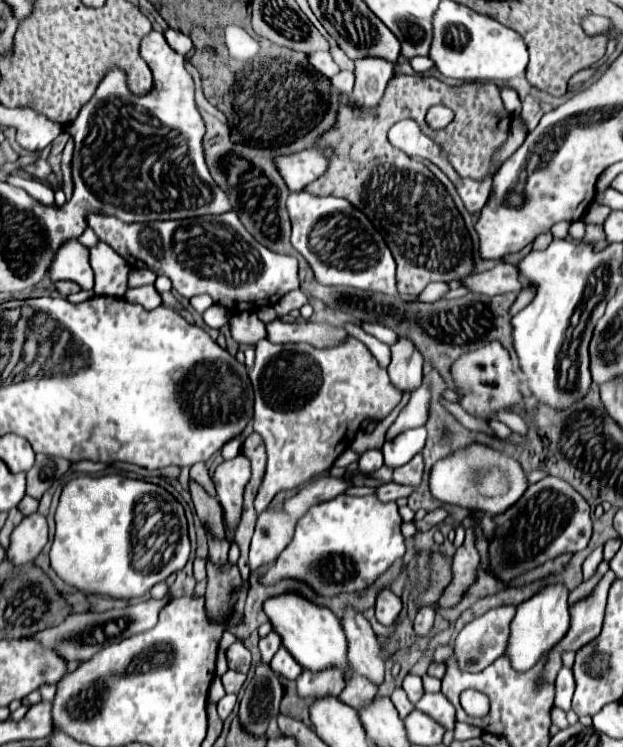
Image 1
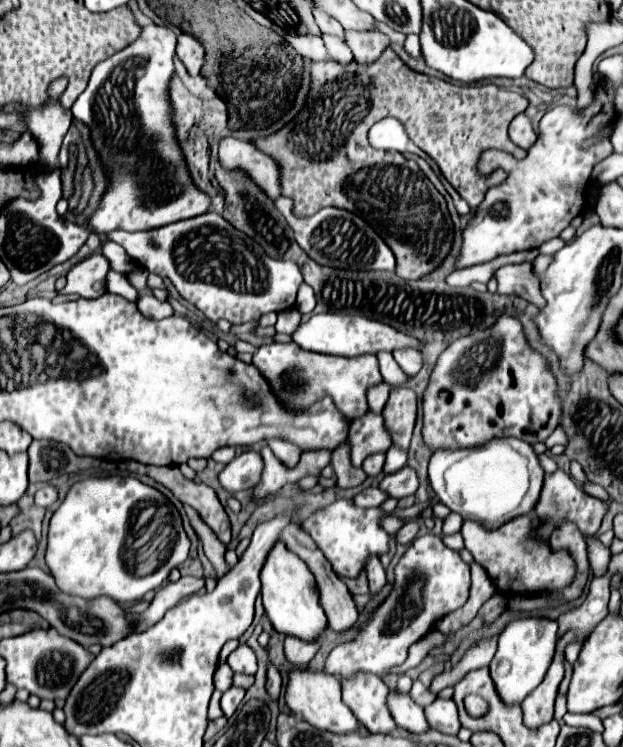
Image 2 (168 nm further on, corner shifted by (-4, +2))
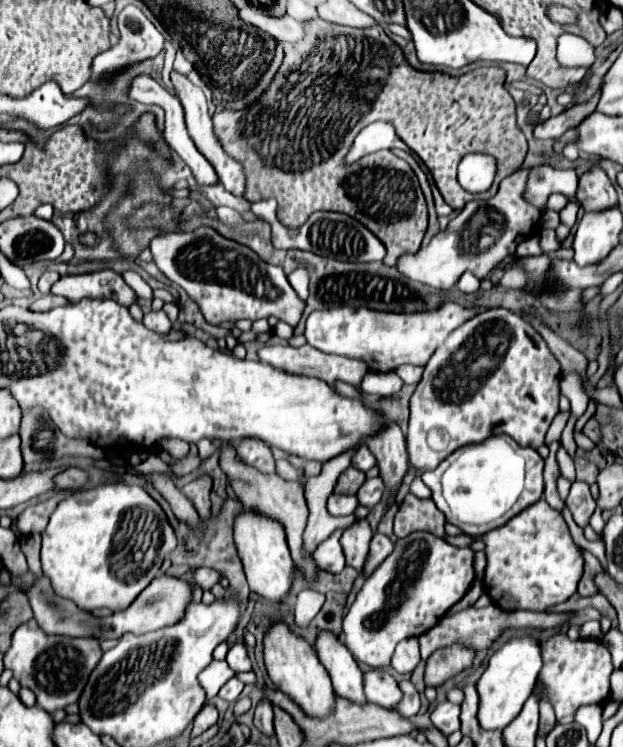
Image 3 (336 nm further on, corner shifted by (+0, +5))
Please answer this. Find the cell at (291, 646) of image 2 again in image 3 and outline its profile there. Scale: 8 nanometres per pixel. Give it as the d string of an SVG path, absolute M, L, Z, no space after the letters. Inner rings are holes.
M303 589L297 595L295 603L295 621L297 625L309 625L309 621L319 613L325 603L325 595L313 589Z

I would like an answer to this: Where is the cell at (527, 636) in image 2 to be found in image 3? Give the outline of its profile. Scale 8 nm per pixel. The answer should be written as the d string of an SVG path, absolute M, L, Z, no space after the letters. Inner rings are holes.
M515 637L499 651L495 651L485 673L477 681L477 693L479 693L477 719L481 729L503 729L519 715L523 703L529 699L535 687L541 665L543 665L541 649L537 641L531 637Z

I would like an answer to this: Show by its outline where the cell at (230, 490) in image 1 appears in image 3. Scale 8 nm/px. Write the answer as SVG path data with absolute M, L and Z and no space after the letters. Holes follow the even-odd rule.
M253 437L241 439L237 443L237 455L245 463L257 467L263 473L275 473L275 459L273 459L271 447L261 439L253 439Z

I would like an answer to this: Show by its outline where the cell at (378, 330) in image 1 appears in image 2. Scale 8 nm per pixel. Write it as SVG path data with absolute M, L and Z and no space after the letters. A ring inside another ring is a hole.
M397 348L397 350L393 350L393 358L403 368L403 372L409 376L419 374L419 370L423 366L423 358L421 358L419 350L415 350L415 348Z

